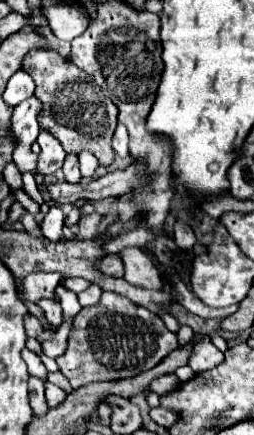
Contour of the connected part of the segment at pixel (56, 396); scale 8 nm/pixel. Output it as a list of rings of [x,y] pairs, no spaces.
[[[45,383],[45,397],[47,397],[47,405],[49,407],[57,407],[65,397],[67,397],[67,393],[63,391],[63,389],[59,389],[57,385],[53,385],[53,383]]]

